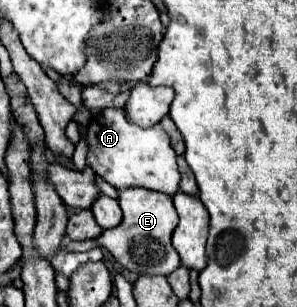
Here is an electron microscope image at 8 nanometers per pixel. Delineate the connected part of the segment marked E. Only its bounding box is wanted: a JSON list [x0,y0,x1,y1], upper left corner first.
[67,188,181,276]

